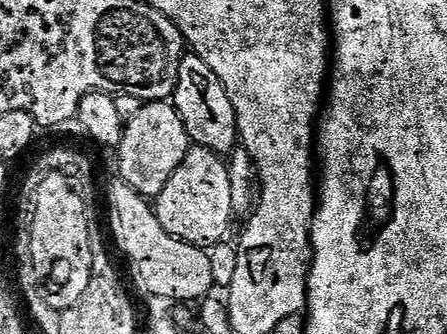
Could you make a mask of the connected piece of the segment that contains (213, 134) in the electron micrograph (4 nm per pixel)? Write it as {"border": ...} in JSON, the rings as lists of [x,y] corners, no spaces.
{"border":[[[183,53],[178,83],[172,95],[172,105],[178,109],[180,120],[193,145],[208,148],[220,156],[226,156],[234,145],[239,145],[236,108],[216,72],[212,72],[212,68],[208,68],[208,64],[204,64],[204,60],[200,60],[196,53]]]}

